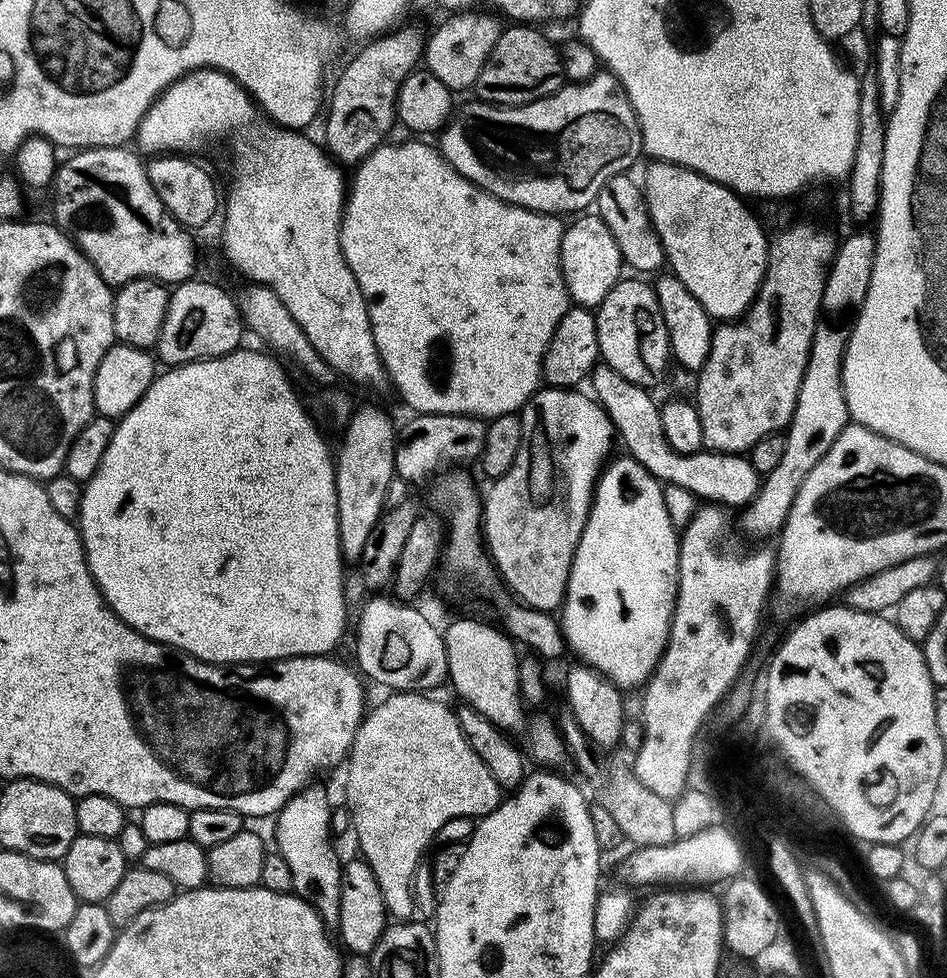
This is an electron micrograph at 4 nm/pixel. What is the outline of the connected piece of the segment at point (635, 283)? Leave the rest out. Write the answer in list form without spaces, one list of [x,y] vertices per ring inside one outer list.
[[[621,278],[602,298],[600,307],[595,309],[596,325],[598,326],[598,346],[600,347],[600,358],[603,363],[609,364],[622,378],[627,378],[629,382],[634,382],[638,386],[649,390],[655,389],[655,384],[660,384],[664,380],[664,375],[668,372],[670,365],[670,353],[668,351],[668,335],[666,334],[666,322],[662,322],[662,310],[658,306],[656,289],[651,283],[647,284],[647,279],[634,278],[638,280],[628,280]]]

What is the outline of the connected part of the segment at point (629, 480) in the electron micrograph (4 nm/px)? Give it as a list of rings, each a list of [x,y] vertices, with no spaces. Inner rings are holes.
[[[620,454],[614,460],[601,471],[600,479],[596,481],[592,509],[572,559],[568,588],[558,619],[564,630],[564,643],[576,655],[575,659],[608,677],[617,688],[629,690],[647,684],[668,644],[678,594],[680,538],[678,528],[667,513],[660,481],[638,466],[630,455]]]

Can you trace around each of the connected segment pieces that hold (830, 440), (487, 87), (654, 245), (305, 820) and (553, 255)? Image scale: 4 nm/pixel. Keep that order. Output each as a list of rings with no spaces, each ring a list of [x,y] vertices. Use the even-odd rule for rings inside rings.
[[[871,231],[852,232],[844,241],[839,241],[836,254],[828,265],[810,358],[802,374],[802,386],[798,390],[794,414],[783,433],[786,450],[782,450],[778,466],[774,466],[774,470],[763,477],[756,497],[739,513],[740,520],[738,516],[739,527],[741,524],[748,536],[775,537],[779,533],[790,514],[790,506],[794,506],[794,498],[798,498],[798,490],[802,490],[802,482],[806,482],[806,474],[810,474],[810,470],[822,462],[826,450],[834,446],[838,434],[842,434],[842,430],[850,423],[842,382],[844,347],[848,345],[852,325],[864,304],[866,290],[870,286],[870,274],[874,274],[875,257],[875,235]]]
[[[508,26],[501,31],[498,42],[478,78],[474,92],[479,99],[501,106],[511,106],[513,104],[529,104],[535,100],[540,100],[543,96],[553,96],[566,83],[566,73],[564,70],[564,58],[559,47],[555,48],[536,26]]]
[[[620,173],[610,178],[603,184],[602,190],[599,191],[596,197],[595,209],[601,220],[606,222],[607,228],[614,235],[614,240],[618,243],[618,248],[621,256],[621,261],[628,267],[634,268],[635,273],[648,274],[644,272],[654,272],[660,266],[665,265],[665,252],[662,246],[661,239],[658,238],[657,231],[654,230],[652,219],[649,216],[649,208],[646,206],[643,187],[636,181],[630,178],[627,173]]]
[[[309,786],[291,796],[274,817],[274,823],[276,823],[274,848],[290,868],[293,879],[291,891],[302,897],[328,926],[339,925],[342,901],[342,882],[340,881],[342,860],[336,857],[336,848],[332,845],[334,841],[331,830],[333,807],[333,801],[328,801],[326,789]]]
[[[408,138],[412,140],[404,140],[401,144],[392,144],[393,142],[385,142],[380,144],[374,151],[361,160],[355,169],[356,177],[351,177],[350,191],[346,196],[344,205],[344,217],[340,220],[340,245],[342,246],[342,254],[346,258],[346,262],[350,266],[350,270],[354,274],[354,278],[358,278],[358,286],[362,290],[362,298],[366,298],[366,306],[370,314],[370,326],[374,334],[374,346],[378,350],[378,354],[384,363],[384,370],[390,384],[396,387],[396,392],[413,408],[412,412],[416,414],[424,413],[426,415],[468,415],[481,418],[491,418],[493,416],[501,416],[502,414],[510,414],[511,412],[519,413],[524,405],[528,403],[528,399],[541,387],[544,371],[542,370],[542,362],[546,354],[546,346],[550,346],[550,338],[554,334],[554,330],[558,326],[558,322],[562,322],[565,312],[570,307],[568,291],[564,285],[564,275],[560,269],[560,247],[562,246],[562,238],[566,227],[565,221],[556,214],[541,214],[531,212],[529,208],[520,208],[516,204],[508,204],[504,200],[492,196],[489,192],[483,192],[476,184],[471,184],[466,178],[462,178],[462,174],[458,174],[450,167],[440,154],[439,147],[423,144],[423,139]]]

